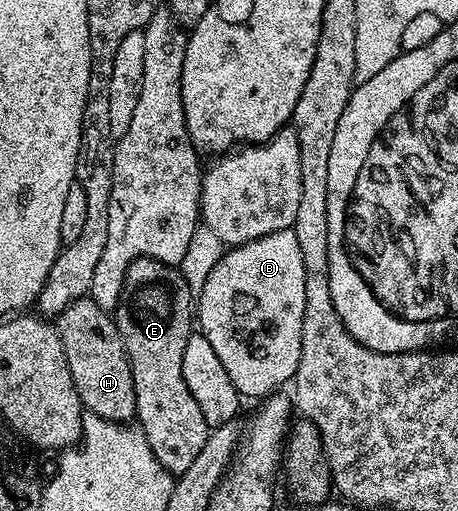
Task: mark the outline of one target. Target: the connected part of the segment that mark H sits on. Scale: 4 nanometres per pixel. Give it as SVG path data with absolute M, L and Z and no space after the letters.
M85 295L73 300L56 317L56 327L83 409L118 424L133 421L136 390L132 386L132 366L128 362L128 354L124 350L124 342L120 338L120 330L114 324L113 315L107 309L96 306L96 302Z

